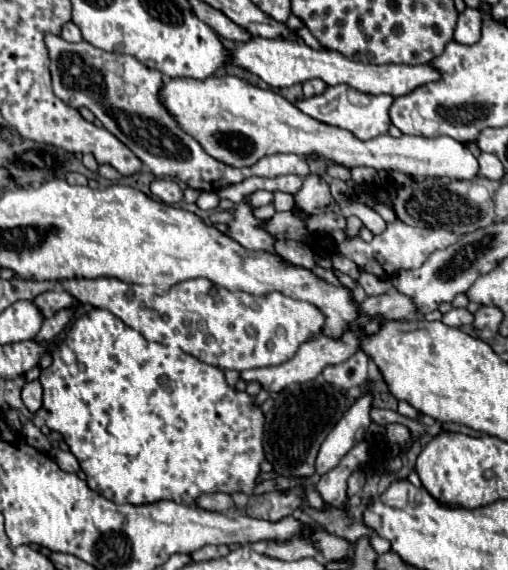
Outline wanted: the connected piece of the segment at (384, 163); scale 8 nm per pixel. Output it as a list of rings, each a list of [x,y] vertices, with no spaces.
[[[230,74],[222,78],[210,76],[206,80],[172,78],[162,84],[158,98],[160,104],[170,112],[170,116],[174,116],[176,124],[186,134],[190,134],[206,150],[206,154],[234,168],[254,166],[264,156],[288,152],[296,156],[318,154],[348,168],[370,166],[374,170],[400,170],[414,178],[448,176],[452,180],[472,180],[478,176],[478,160],[472,156],[466,144],[454,138],[392,138],[390,134],[382,134],[378,138],[362,142],[348,130],[328,126],[300,112],[280,94],[258,88],[244,78]]]

